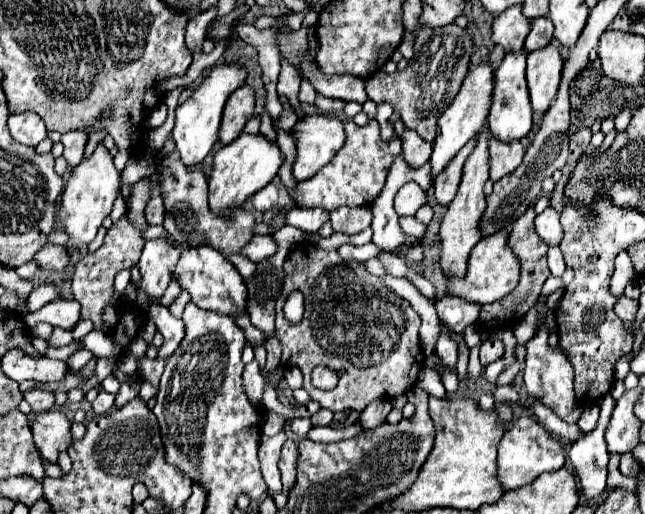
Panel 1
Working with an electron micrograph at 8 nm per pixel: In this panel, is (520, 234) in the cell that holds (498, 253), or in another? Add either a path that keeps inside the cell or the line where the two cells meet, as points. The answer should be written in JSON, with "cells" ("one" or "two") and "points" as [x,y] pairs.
{"cells":"two","points":[[480,306],[503,299],[503,297],[512,293],[513,289],[519,284],[520,263],[515,253],[507,245],[509,231]]}

